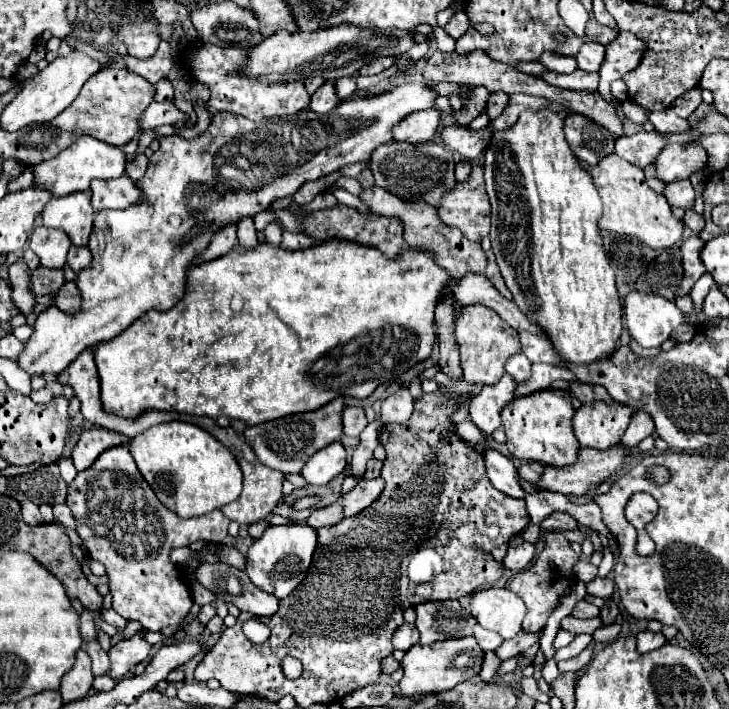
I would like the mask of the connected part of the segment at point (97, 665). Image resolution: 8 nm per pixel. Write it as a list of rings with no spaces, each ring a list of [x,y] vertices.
[[[97,639],[87,641],[85,651],[87,651],[89,657],[93,659],[93,673],[95,673],[95,675],[107,675],[107,669],[109,669],[109,657],[107,657],[107,651],[101,649],[99,641],[97,641]]]

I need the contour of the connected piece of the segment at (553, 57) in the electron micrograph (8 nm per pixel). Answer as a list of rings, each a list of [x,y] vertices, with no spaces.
[[[543,53],[539,57],[539,63],[555,73],[573,73],[577,69],[575,57],[567,57],[567,55],[559,55],[559,53]]]

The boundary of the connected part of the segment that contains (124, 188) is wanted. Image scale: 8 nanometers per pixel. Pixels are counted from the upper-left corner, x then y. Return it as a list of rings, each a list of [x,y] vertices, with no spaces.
[[[127,177],[91,181],[91,203],[95,211],[101,209],[125,209],[141,199],[141,189]]]

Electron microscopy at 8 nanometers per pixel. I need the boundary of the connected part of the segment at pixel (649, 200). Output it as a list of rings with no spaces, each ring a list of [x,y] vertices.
[[[615,153],[599,161],[595,167],[583,165],[595,179],[595,187],[603,201],[603,217],[599,227],[617,233],[617,235],[631,235],[649,245],[651,249],[671,249],[683,239],[683,221],[673,217],[671,205],[667,203],[665,195],[655,193],[643,175],[643,169],[631,165],[629,161],[617,157]]]

